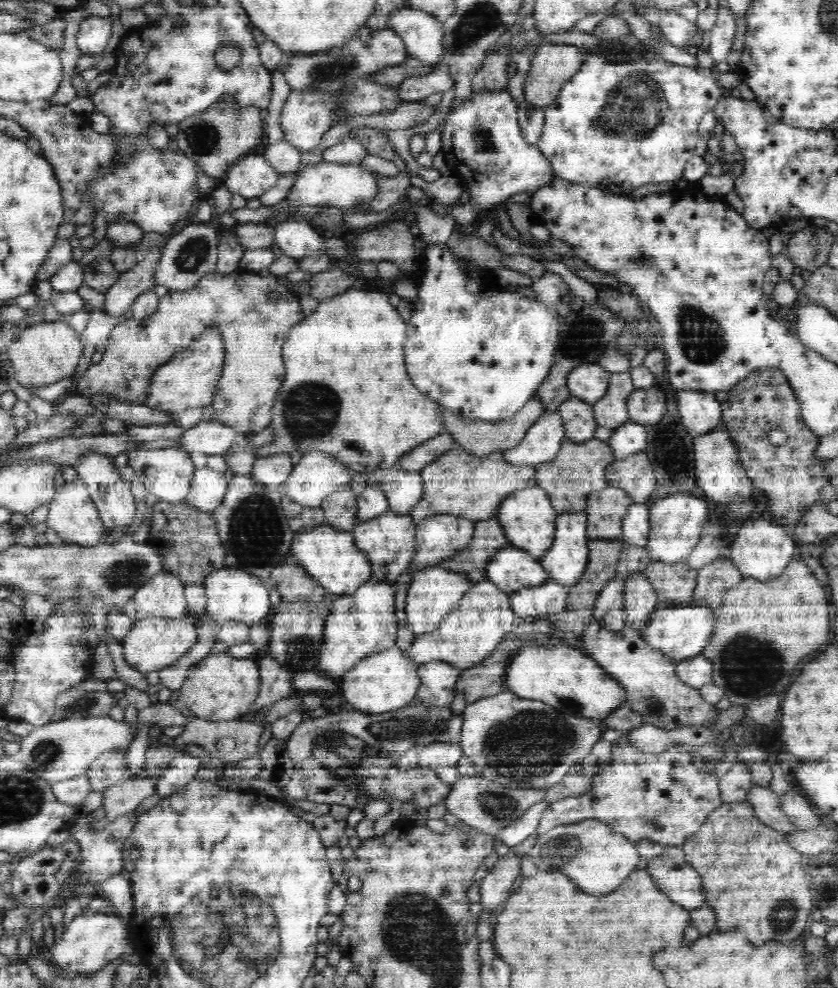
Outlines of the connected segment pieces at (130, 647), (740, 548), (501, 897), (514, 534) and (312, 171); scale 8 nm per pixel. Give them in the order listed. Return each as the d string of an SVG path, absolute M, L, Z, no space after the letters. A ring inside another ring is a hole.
M191 615L179 619L148 616L133 624L121 644L125 662L145 674L152 670L159 671L175 663L181 656L189 652L196 642L196 638L195 617Z
M758 516L741 522L730 544L730 559L742 576L752 576L756 580L770 580L782 574L782 570L794 558L794 548L796 548L794 538L783 525L775 521L770 523Z
M510 848L509 853L500 857L492 870L486 874L479 889L482 911L492 915L497 913L496 910L500 911L509 897L508 892L512 891L511 887L514 886L517 876L521 874L523 858L522 855L515 855Z
M534 484L507 496L495 518L503 525L503 531L510 546L528 551L534 557L541 557L552 546L555 539L555 524L559 514L552 507L548 493Z
M320 161L319 164L307 168L300 176L296 177L288 196L280 204L284 207L294 206L334 206L346 210L354 208L357 204L369 203L378 192L377 176L375 172L367 171L360 164L337 164Z

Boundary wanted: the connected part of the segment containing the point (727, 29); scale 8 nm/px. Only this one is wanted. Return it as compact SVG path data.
M728 7L718 9L718 21L710 30L710 44L707 50L714 59L715 64L726 60L726 57L730 54L736 33L735 21L736 17Z

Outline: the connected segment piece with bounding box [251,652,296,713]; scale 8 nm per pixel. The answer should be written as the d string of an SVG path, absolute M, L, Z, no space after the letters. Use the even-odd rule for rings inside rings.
M267 652L266 656L259 659L258 665L260 690L251 707L256 713L268 711L277 700L290 697L296 692L292 674L285 671L270 653Z

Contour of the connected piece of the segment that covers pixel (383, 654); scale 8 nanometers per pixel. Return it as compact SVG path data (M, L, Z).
M396 645L370 654L357 662L354 668L348 669L340 678L341 697L352 704L354 709L368 713L380 714L404 708L417 701L417 692L421 688L421 680L417 673L418 665Z

